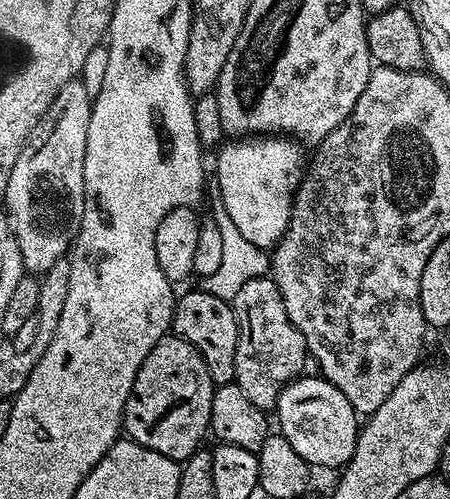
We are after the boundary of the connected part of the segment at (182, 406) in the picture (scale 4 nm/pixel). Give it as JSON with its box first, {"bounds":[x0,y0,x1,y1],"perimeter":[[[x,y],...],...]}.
{"bounds":[122,336,216,463],"perimeter":[[[167,336],[158,341],[156,348],[148,352],[143,362],[138,363],[138,371],[133,380],[134,387],[122,411],[125,437],[152,452],[160,452],[160,456],[168,456],[176,463],[185,462],[203,445],[202,437],[207,437],[210,429],[212,396],[216,387],[212,376],[208,376],[208,364],[204,364],[200,352],[192,348],[187,338]]]}

